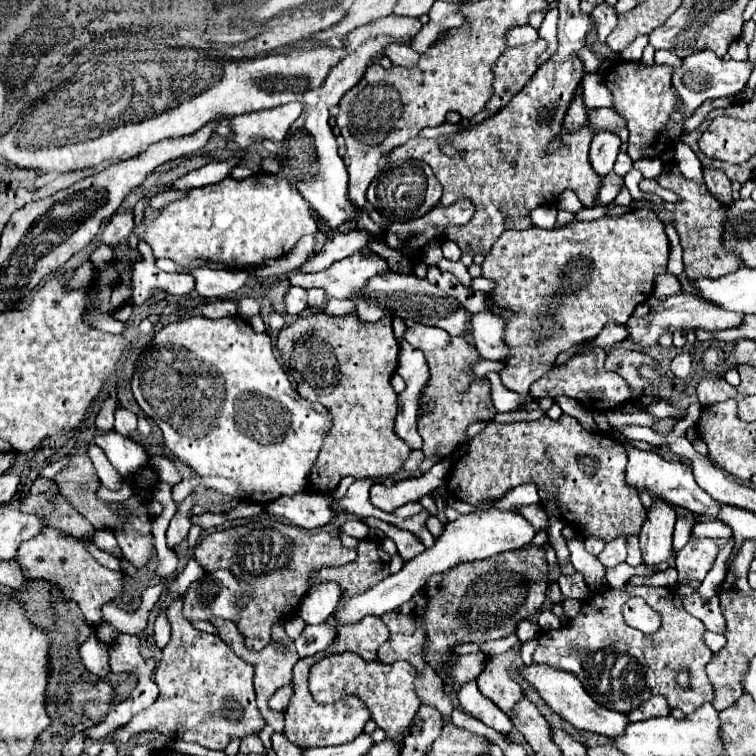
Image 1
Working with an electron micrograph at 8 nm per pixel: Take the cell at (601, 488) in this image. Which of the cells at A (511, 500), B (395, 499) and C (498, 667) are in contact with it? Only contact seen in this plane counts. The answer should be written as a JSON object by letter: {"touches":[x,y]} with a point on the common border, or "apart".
{"A":{"touches":[524,483]},"B":{"touches":[449,472]},"C":"apart"}

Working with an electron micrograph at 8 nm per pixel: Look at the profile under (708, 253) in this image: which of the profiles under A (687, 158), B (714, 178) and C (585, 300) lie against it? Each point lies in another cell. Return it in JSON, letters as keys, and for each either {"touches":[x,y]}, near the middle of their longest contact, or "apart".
{"A":{"touches":[686,177]},"B":{"touches":[714,196]},"C":{"touches":[659,218]}}

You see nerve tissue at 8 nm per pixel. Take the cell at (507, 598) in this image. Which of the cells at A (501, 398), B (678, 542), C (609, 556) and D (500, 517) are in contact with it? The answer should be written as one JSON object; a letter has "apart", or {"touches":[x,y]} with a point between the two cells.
{"A":"apart","B":"apart","C":"apart","D":{"touches":[472,561]}}

